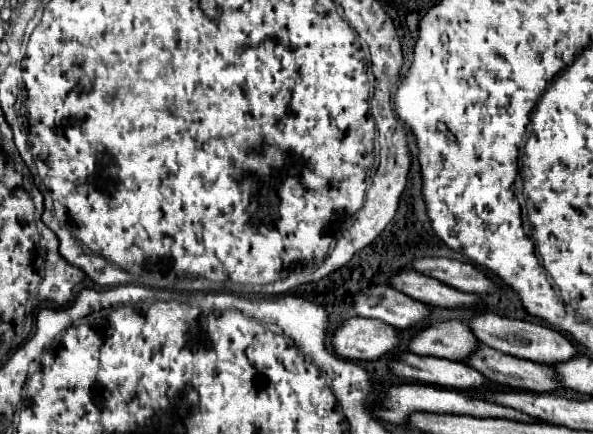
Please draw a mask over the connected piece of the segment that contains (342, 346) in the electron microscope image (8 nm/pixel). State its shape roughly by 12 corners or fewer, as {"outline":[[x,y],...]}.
{"outline":[[351,317],[331,337],[337,355],[375,361],[395,351],[397,329]]}

